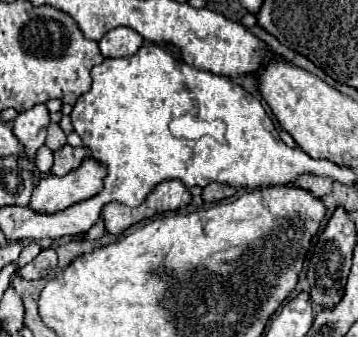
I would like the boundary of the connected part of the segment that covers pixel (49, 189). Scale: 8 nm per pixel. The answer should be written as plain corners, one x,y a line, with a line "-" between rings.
84,158
82,164
66,176
48,174
34,188
30,208
42,214
54,214
68,206
88,200
102,190
106,168
94,158

